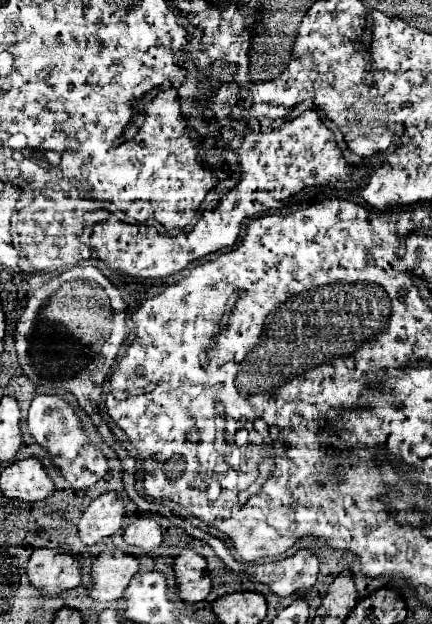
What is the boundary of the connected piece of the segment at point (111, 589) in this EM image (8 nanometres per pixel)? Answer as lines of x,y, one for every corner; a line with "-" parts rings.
121,551
99,553
91,565
89,597
99,603
123,597
125,587
129,585
131,577
137,571
139,571
139,559
131,555
123,555

